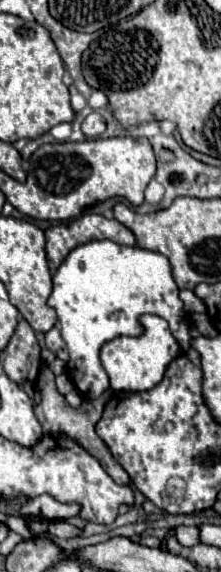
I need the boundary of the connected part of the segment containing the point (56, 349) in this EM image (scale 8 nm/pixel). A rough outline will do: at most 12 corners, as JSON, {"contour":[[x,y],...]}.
{"contour":[[59,325],[45,333],[47,349],[67,361],[65,341]]}

